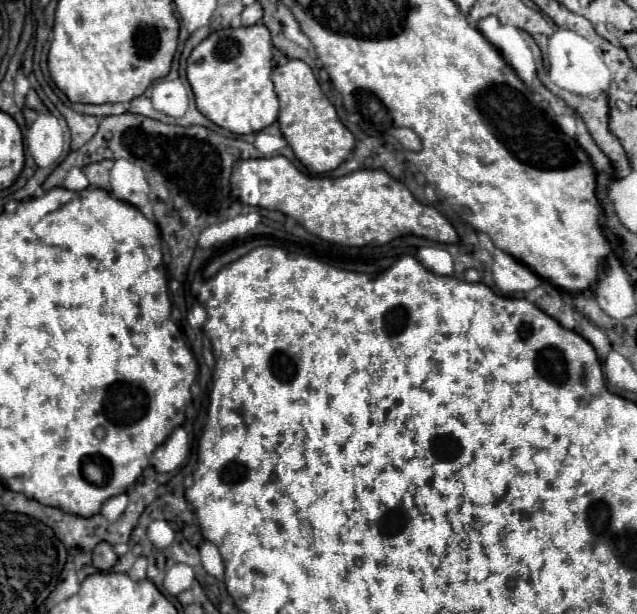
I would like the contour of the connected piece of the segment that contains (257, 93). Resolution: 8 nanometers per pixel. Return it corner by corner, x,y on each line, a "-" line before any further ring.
259,23
253,25
251,29
223,29
211,33
205,41
201,41
193,53
187,59
187,81
193,89
197,109
215,125
235,133
235,135
247,135
247,133
257,133
271,123
277,121
279,113
279,99
273,91
271,83
271,57
273,57
273,45
271,45
271,35
269,29

